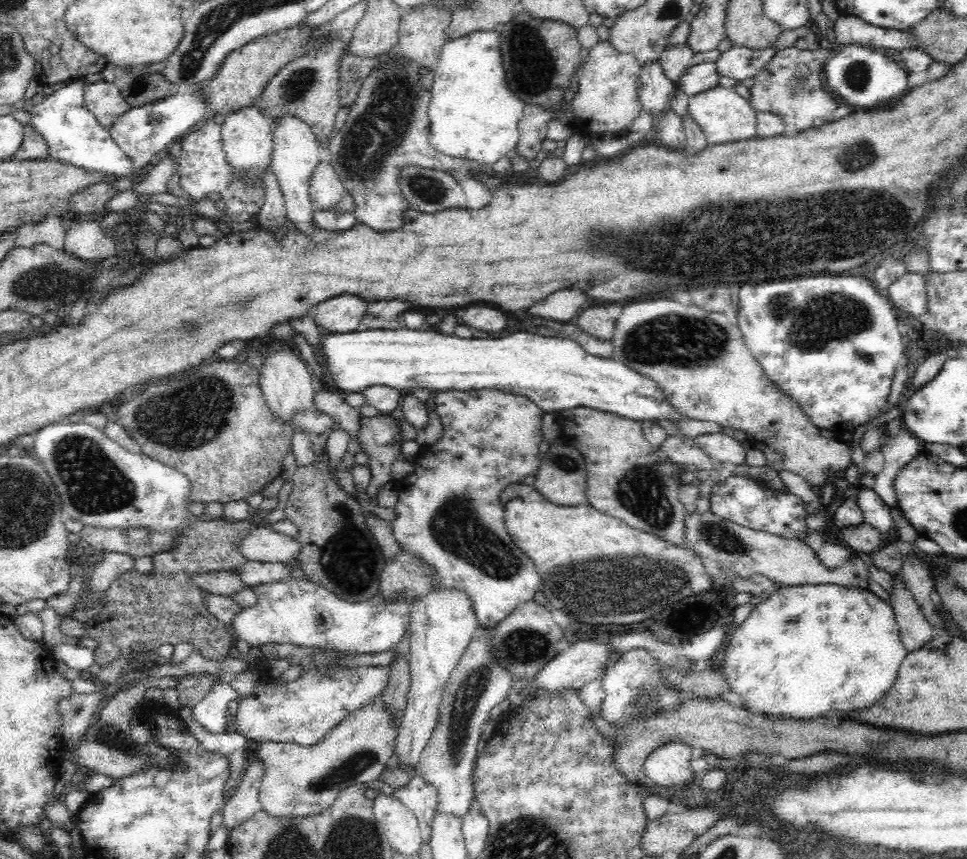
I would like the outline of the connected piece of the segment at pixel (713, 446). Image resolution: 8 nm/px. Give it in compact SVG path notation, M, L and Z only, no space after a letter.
M722 432L708 433L695 438L695 443L713 460L734 467L744 464L745 450L734 438Z

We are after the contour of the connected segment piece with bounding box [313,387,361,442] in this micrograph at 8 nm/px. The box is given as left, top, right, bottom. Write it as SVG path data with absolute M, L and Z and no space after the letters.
M328 387L321 389L319 393L314 394L313 406L332 417L336 426L348 433L351 442L358 439L361 427L359 409L350 407L344 401L342 393Z

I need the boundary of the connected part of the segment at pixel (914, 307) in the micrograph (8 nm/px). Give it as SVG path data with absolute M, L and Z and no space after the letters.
M906 273L888 287L889 301L897 311L910 317L923 318L928 311L928 296L924 276L919 273Z

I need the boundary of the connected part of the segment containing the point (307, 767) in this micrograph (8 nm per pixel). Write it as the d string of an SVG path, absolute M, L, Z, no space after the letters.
M376 700L344 718L317 744L308 747L269 741L256 744L256 756L265 767L259 789L262 810L270 816L304 819L330 808L345 788L379 779L387 762L395 756L400 726L398 720L402 719Z

